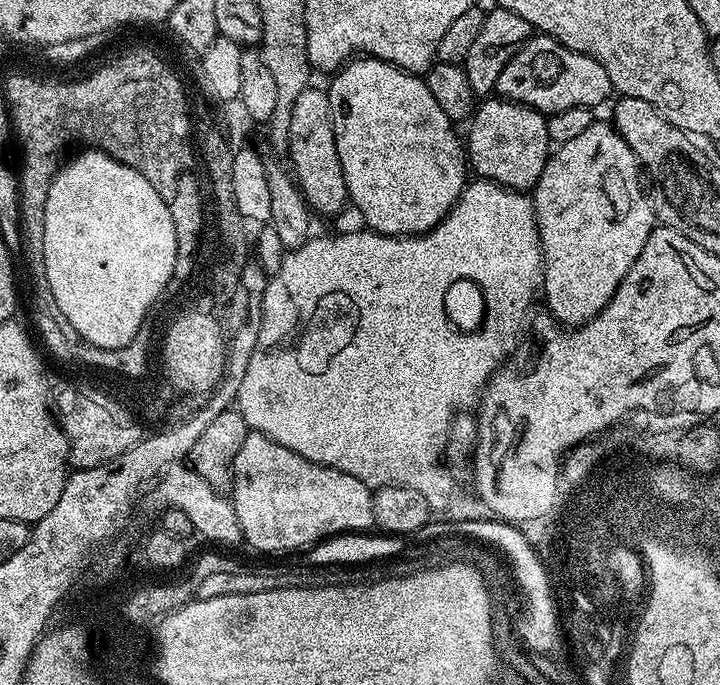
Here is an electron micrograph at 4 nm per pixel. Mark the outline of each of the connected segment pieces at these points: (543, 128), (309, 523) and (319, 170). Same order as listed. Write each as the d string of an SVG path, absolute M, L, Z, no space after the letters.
M488 98L477 107L468 126L466 159L477 177L492 180L513 192L527 193L535 189L550 155L548 116L545 113L525 104L515 104L512 100Z
M252 436L252 440L242 442L238 458L234 458L230 499L243 543L260 552L292 552L295 548L307 550L340 533L367 533L376 522L372 493L373 489L358 478L337 468L310 462L286 446L276 448L276 444L260 440L260 436Z
M309 86L298 94L298 102L294 102L294 110L290 114L290 134L288 135L287 159L292 159L291 171L294 173L294 180L301 192L304 194L304 201L313 213L321 212L324 216L336 216L343 210L344 204L349 203L348 191L344 185L342 166L338 162L338 146L334 138L334 126L332 125L332 111L328 101L327 91L323 87Z

